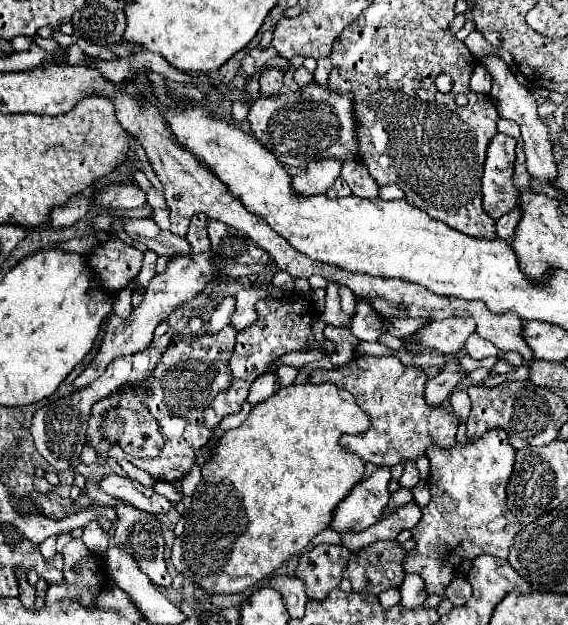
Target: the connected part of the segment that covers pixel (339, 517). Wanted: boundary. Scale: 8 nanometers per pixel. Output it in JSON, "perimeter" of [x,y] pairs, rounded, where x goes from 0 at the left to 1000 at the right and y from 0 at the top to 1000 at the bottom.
{"perimeter":[[[665,749],[651,765],[630,771],[620,787],[602,800],[602,806],[588,816],[588,832],[581,838],[585,848],[641,848],[662,838],[687,800],[687,749]]]}

